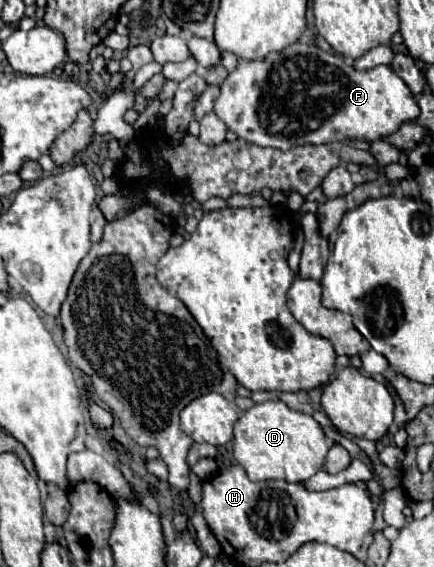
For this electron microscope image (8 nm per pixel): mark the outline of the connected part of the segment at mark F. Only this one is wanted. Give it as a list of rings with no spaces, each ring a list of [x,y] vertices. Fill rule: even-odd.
[[[294,42],[262,60],[240,60],[220,86],[214,112],[238,138],[290,150],[298,144],[330,144],[334,134],[336,140],[382,140],[394,134],[402,122],[416,120],[418,104],[390,66],[358,72],[338,54]],[[314,118],[318,118],[318,126],[310,126]]]

